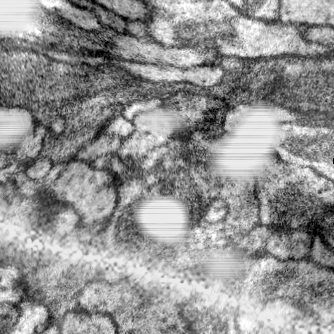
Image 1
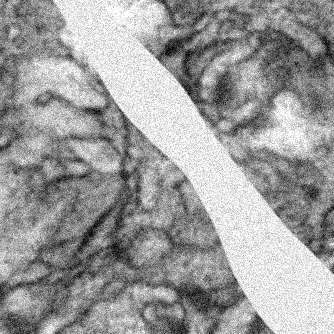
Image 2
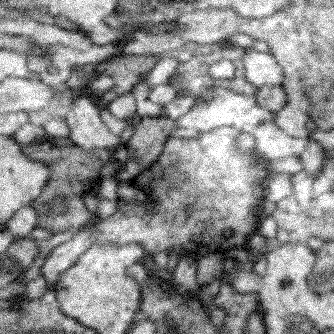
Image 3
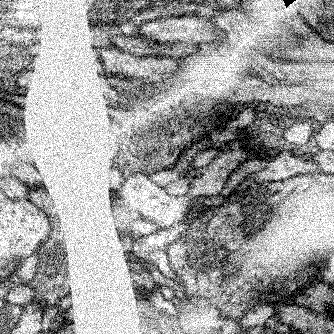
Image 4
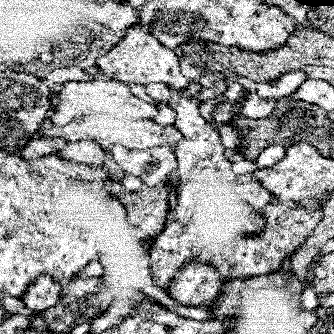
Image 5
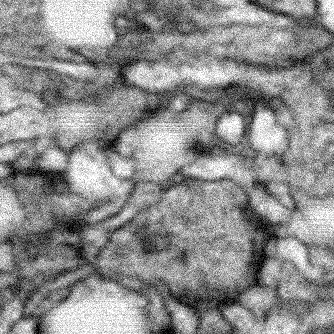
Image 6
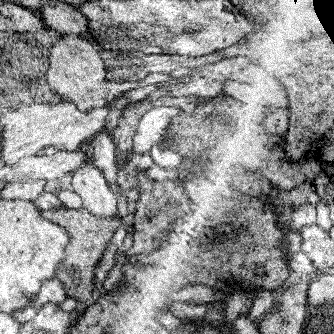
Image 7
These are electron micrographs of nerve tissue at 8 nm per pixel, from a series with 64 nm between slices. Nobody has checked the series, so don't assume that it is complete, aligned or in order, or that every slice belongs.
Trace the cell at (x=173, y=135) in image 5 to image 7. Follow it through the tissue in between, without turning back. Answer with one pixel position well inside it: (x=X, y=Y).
(x=30, y=168)

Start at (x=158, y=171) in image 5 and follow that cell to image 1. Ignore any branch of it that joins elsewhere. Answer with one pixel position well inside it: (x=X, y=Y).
(x=94, y=194)

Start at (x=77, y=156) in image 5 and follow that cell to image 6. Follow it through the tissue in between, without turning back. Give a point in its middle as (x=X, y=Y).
(x=8, y=154)

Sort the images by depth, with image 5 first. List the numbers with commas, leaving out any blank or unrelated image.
5, 2, 7, 3, 6, 4, 1

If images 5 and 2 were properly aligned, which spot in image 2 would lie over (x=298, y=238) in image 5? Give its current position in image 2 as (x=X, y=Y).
(x=309, y=191)

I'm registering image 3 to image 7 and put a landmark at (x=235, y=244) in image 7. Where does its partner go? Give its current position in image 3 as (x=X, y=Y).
(x=214, y=202)

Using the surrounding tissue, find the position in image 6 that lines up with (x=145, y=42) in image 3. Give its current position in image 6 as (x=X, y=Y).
(x=145, y=73)

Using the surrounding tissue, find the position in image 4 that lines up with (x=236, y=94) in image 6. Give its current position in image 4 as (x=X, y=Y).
(x=308, y=109)

